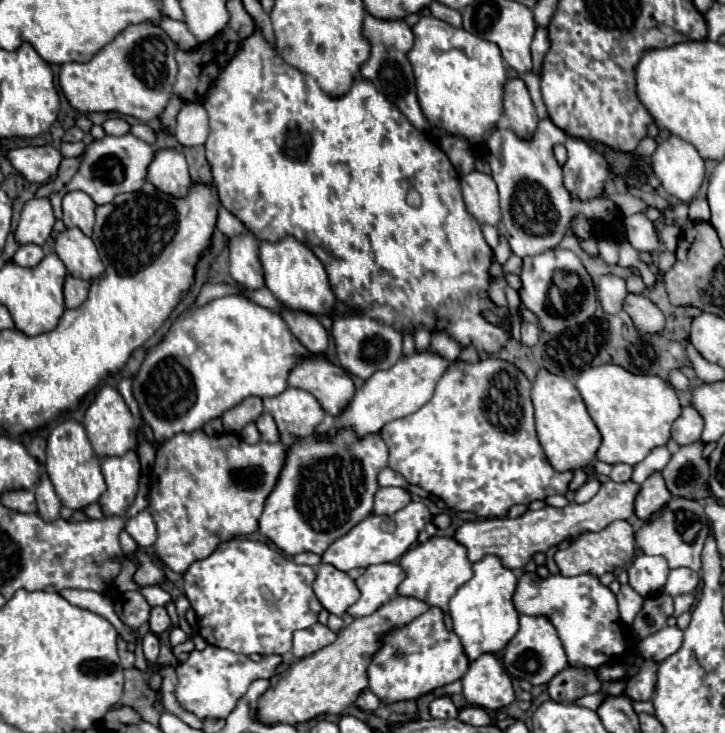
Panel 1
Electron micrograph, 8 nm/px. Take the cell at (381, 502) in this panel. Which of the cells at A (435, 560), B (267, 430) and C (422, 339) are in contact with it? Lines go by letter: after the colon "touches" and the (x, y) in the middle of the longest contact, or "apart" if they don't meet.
A: apart
B: apart
C: apart

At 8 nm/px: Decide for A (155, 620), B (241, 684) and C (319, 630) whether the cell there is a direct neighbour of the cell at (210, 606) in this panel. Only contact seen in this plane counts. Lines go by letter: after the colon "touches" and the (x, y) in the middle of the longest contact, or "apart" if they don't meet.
A: apart
B: touches (229, 649)
C: touches (296, 631)

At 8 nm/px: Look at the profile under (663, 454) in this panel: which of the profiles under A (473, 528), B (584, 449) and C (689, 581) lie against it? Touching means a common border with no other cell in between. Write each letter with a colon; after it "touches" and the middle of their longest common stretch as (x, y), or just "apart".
A: touches (636, 482)
B: apart
C: apart

